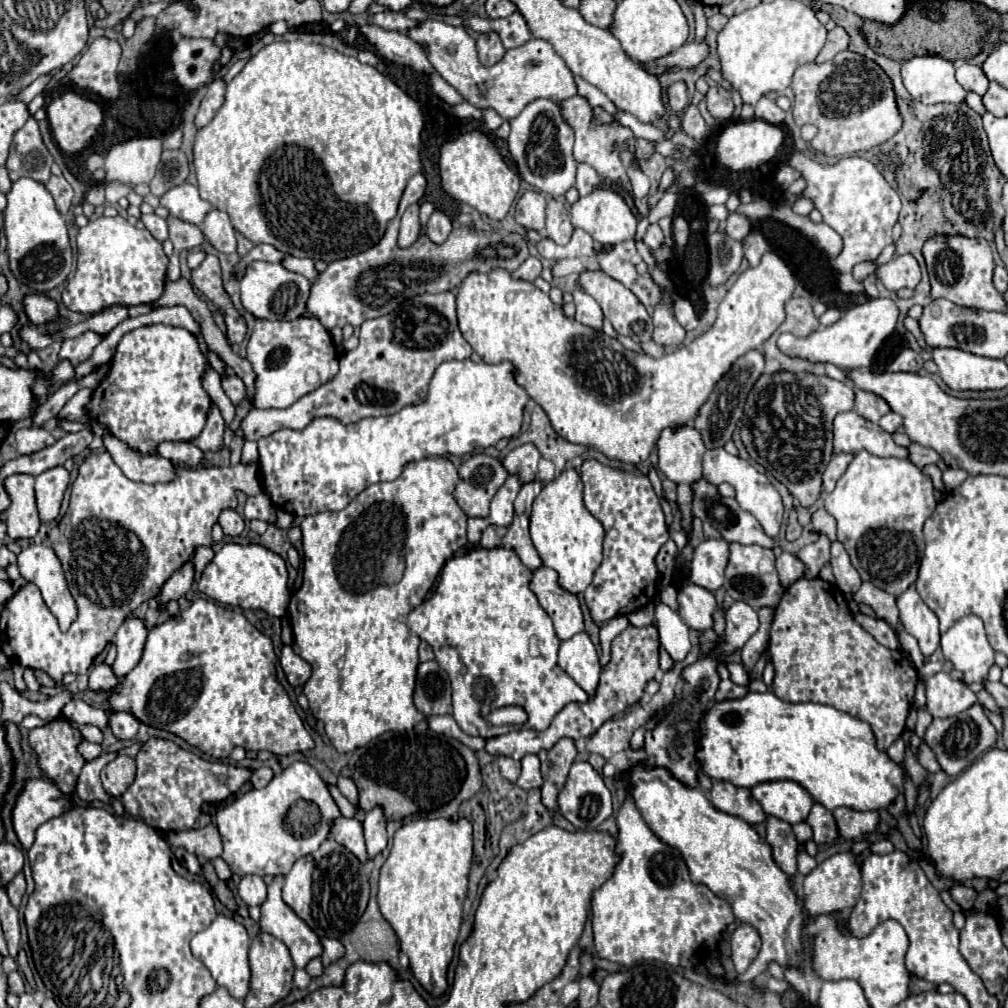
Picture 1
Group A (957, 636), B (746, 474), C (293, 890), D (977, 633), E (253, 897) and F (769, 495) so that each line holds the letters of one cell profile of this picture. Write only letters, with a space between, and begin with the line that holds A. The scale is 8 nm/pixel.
A D
B F
C
E

